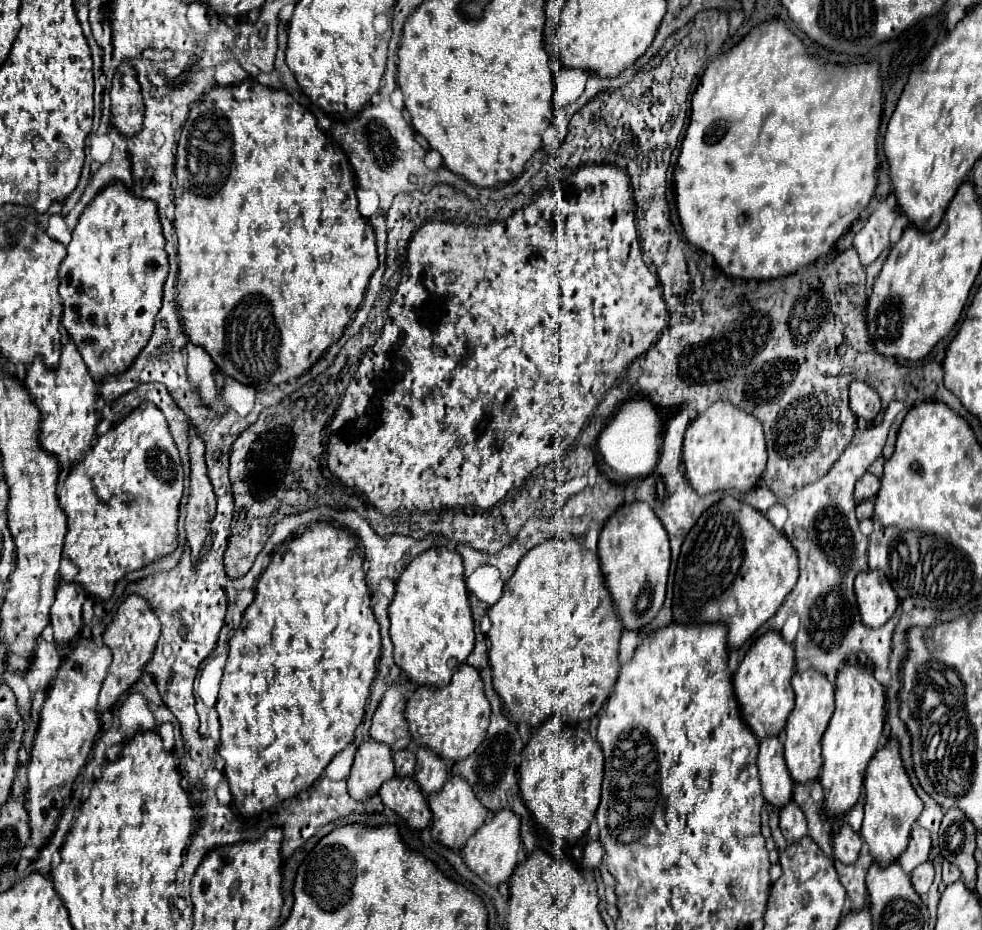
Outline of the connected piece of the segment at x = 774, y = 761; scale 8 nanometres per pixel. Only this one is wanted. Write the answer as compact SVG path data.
M765 736L761 740L757 766L765 800L779 808L787 804L787 800L791 800L793 780L785 768L783 744L779 742L777 736Z

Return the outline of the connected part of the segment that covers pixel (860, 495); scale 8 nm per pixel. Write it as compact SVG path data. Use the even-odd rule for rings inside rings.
M867 472L859 480L859 484L855 486L855 498L857 498L857 502L861 502L865 498L873 498L877 492L879 492L879 478L875 474L871 474L871 472Z

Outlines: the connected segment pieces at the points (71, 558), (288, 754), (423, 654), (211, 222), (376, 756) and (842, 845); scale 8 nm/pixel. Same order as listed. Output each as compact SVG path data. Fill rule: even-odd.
M143 402L125 420L99 436L95 446L79 460L63 486L59 504L67 514L67 534L61 558L61 580L79 582L91 596L107 600L115 582L125 574L161 558L177 548L179 500L183 496L183 466L175 442L171 440L167 420L151 402Z
M315 522L309 524L309 528L303 530L303 534L287 540L267 564L263 576L259 576L255 586L255 598L243 612L243 620L239 628L233 632L231 638L231 650L225 664L225 672L221 678L221 690L217 698L217 712L221 722L221 744L219 744L219 756L225 760L225 776L233 794L233 802L241 810L241 814L251 816L259 814L271 806L277 804L277 800L293 798L295 794L307 790L319 776L323 774L323 768L331 762L331 758L341 752L349 742L355 738L355 728L361 724L365 714L365 704L369 698L369 688L377 672L377 658L381 652L381 638L379 638L379 624L371 610L371 596L369 586L365 580L363 570L363 556L357 538L343 526L327 524L327 522Z
M443 546L419 554L395 584L395 596L389 604L389 620L395 664L405 676L419 686L447 686L453 670L465 662L475 644L475 622L461 554Z
M243 80L233 86L215 84L203 100L191 108L189 118L181 130L179 146L177 146L177 164L175 164L177 188L175 188L175 234L179 238L177 254L179 254L179 314L185 322L185 332L191 344L203 346L217 368L243 382L255 384L261 390L273 390L277 384L287 382L291 378L299 378L307 372L319 356L341 338L347 324L353 320L369 278L377 270L377 248L375 248L375 232L371 224L359 214L357 196L355 196L355 178L347 160L347 154L341 150L337 142L327 138L319 128L315 116L301 104L291 102L287 90L273 90L253 80Z
M371 738L361 742L355 752L347 788L355 800L367 800L381 788L383 780L389 780L391 776L395 776L391 748Z
M841 824L833 832L833 858L843 864L853 864L861 850L861 836L851 830L851 826Z

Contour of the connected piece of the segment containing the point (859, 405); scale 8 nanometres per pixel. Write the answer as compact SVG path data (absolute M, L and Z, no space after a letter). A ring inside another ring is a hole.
M855 380L849 388L849 408L857 420L865 420L867 424L871 424L881 410L881 398L873 388Z

